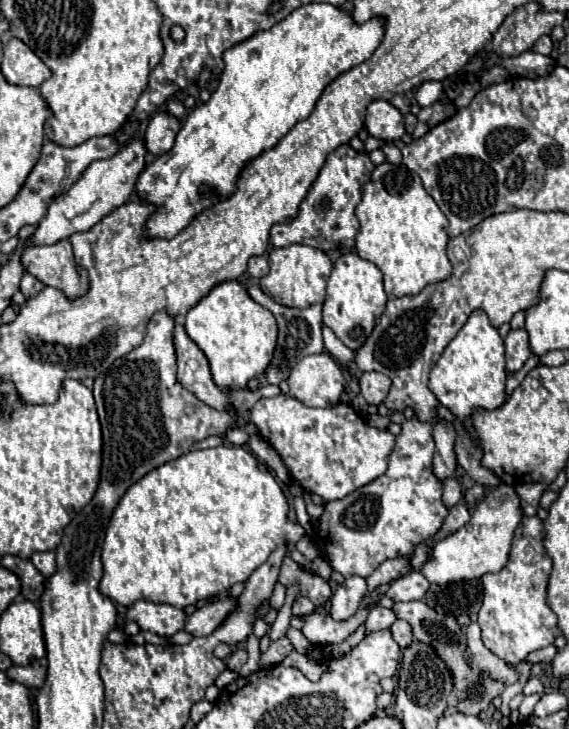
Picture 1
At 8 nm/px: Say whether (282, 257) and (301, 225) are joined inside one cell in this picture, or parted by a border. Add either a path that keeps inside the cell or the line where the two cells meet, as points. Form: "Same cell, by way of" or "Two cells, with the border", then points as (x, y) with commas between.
Two cells, with the border (270, 248), (283, 248), (284, 246), (291, 246), (292, 244), (303, 244), (304, 246), (318, 248), (318, 250), (322, 250), (322, 252), (330, 254)

